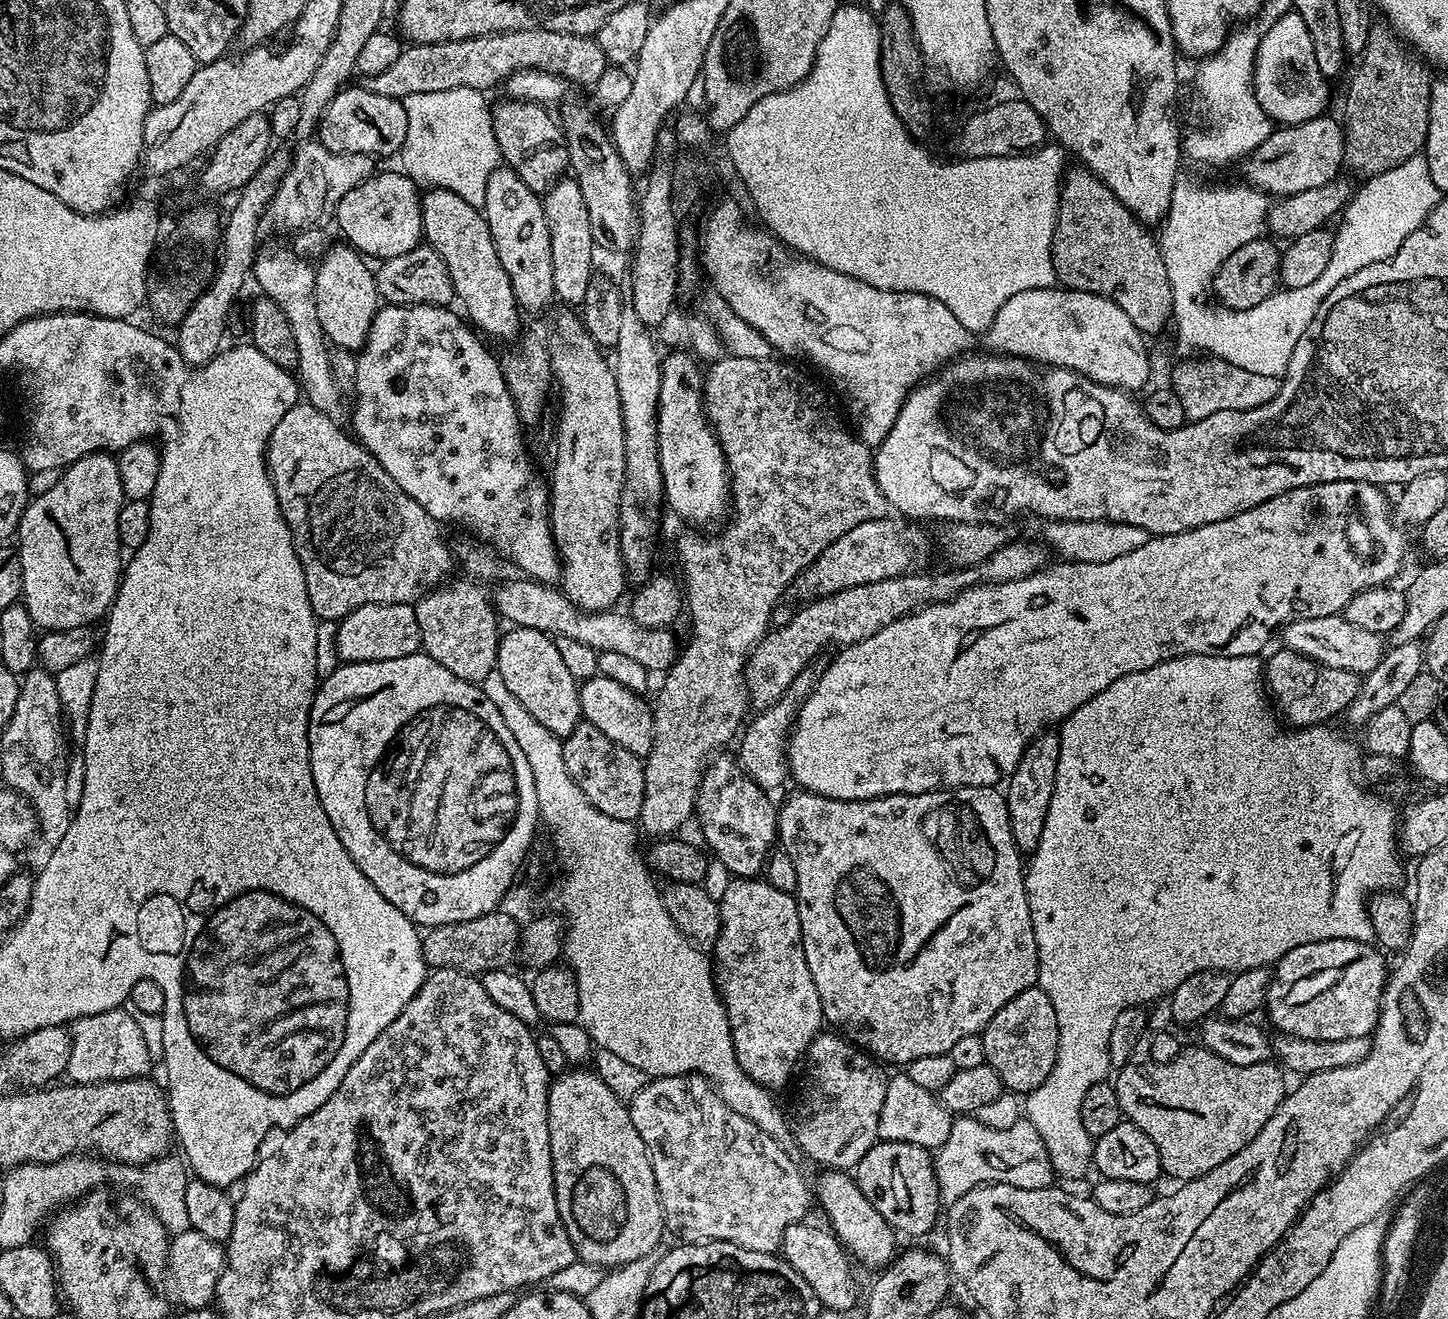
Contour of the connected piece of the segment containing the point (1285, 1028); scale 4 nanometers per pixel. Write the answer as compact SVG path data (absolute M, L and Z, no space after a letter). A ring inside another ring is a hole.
M1323 940L1298 946L1277 960L1268 982L1266 1011L1272 1024L1285 1036L1307 1040L1326 1038L1358 1038L1371 1036L1380 1020L1380 1004L1384 1001L1384 985L1390 975L1384 969L1381 949L1357 940Z

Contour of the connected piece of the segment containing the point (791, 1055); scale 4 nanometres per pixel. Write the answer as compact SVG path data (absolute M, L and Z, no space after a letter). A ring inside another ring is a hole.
M734 878L731 879L728 888L726 888L726 894L721 896L718 903L720 905L720 933L717 934L714 941L714 949L716 948L714 979L716 991L720 993L728 1015L728 1025L732 1031L732 1041L734 1042L734 1054L738 1058L738 1066L742 1066L742 1070L747 1076L754 1078L754 1082L758 1082L763 1088L777 1090L776 1088L782 1087L791 1078L796 1063L799 1060L801 1063L802 1057L826 1024L822 1002L818 998L818 986L814 986L814 978L810 978L810 966L806 966L806 954L802 950L802 926L798 918L796 897L791 892L774 890L774 886L770 886L767 879L764 878Z

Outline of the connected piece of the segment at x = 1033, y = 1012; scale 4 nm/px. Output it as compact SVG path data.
M1039 986L1022 990L984 1027L986 1062L991 1066L1005 1089L1013 1094L1033 1092L1054 1070L1058 1058L1058 1014L1054 1014L1052 997L1045 994Z

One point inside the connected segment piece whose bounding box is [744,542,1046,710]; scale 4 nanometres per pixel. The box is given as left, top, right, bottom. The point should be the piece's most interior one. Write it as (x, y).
(847, 617)

